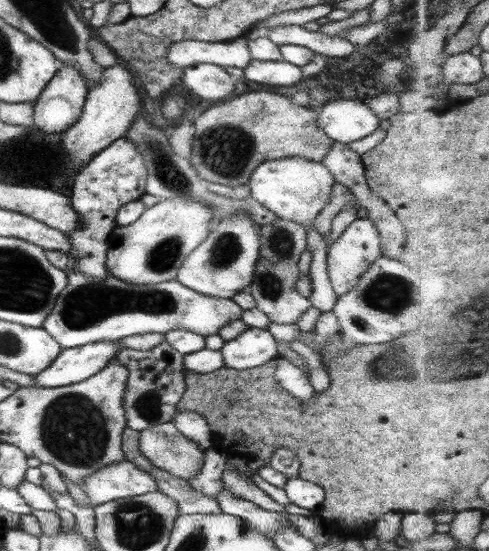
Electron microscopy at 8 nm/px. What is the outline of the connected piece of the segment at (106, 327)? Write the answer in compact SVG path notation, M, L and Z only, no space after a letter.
M71 266L68 283L60 291L53 310L42 327L62 349L82 347L98 341L120 341L147 333L165 334L176 328L208 337L216 335L229 321L241 319L244 310L233 299L208 297L184 287L178 280L134 285L109 274L106 279L92 279Z

